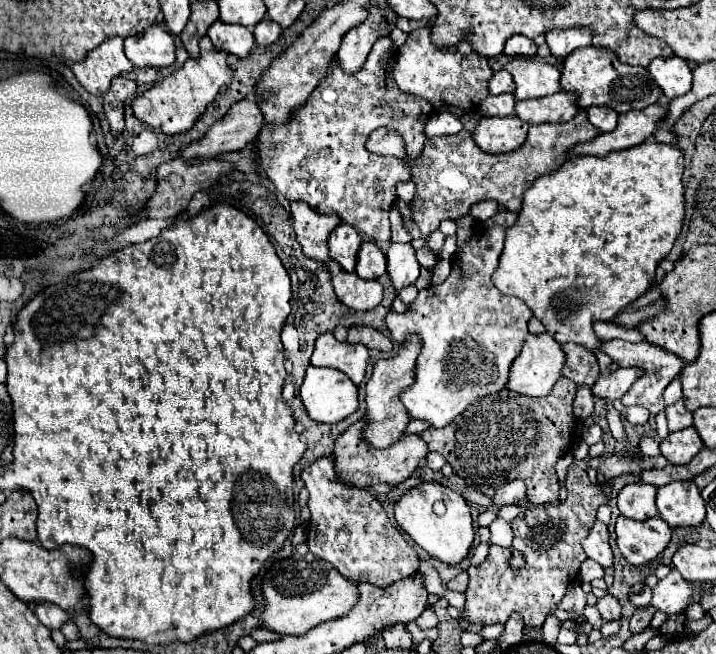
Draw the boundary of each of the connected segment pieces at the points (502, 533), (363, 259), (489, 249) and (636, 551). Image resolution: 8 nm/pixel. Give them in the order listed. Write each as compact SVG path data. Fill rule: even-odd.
M498 518L498 522L494 522L494 526L490 526L490 532L492 532L490 544L500 544L500 546L510 548L510 544L512 544L512 528L510 528L510 524L506 520Z
M364 242L360 246L356 274L364 280L376 280L386 274L386 256L374 242Z
M514 212L476 222L470 242L454 256L450 276L438 286L420 290L404 314L390 312L386 316L386 326L396 342L406 344L410 334L418 334L422 342L414 384L402 390L400 396L412 420L424 420L430 428L442 428L478 398L506 388L510 362L522 350L522 342L528 336L526 322L532 316L520 298L502 294L490 280L504 248L502 228L506 232L514 222Z
M624 516L616 520L616 544L622 556L634 566L654 560L666 548L670 536L672 530L660 516L642 522Z

